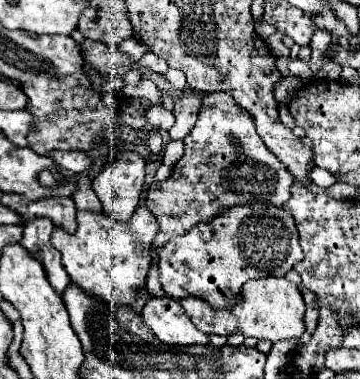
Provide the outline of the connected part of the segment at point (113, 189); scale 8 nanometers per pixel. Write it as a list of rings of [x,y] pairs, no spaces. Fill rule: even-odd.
[[[121,151],[119,161],[107,165],[93,180],[93,191],[101,199],[103,212],[115,221],[129,221],[137,209],[145,181],[145,165],[139,153]]]

